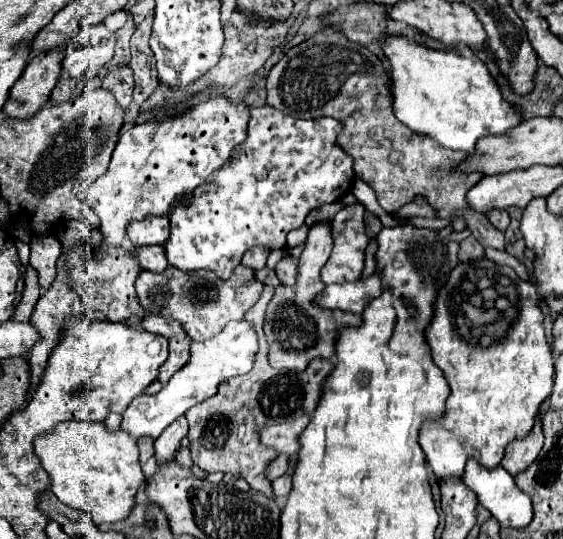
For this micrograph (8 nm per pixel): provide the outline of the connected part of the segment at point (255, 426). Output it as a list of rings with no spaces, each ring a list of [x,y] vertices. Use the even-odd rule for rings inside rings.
[[[265,286],[259,304],[255,304],[255,308],[251,308],[251,312],[247,312],[245,316],[246,320],[256,325],[255,330],[258,333],[259,354],[253,370],[247,376],[223,382],[219,386],[219,392],[211,400],[195,404],[195,408],[189,408],[185,414],[189,420],[187,438],[193,464],[199,466],[203,472],[219,472],[223,470],[221,464],[225,464],[225,472],[233,474],[241,470],[239,464],[245,464],[245,480],[251,484],[251,488],[259,488],[259,492],[263,492],[265,496],[273,496],[273,486],[271,480],[267,480],[265,470],[277,458],[277,452],[259,444],[259,428],[267,426],[265,422],[277,420],[285,412],[299,410],[299,416],[313,412],[319,404],[323,382],[335,368],[333,362],[323,358],[311,360],[305,372],[279,372],[271,368],[267,360],[269,344],[263,332],[266,308],[271,296],[273,288]]]

